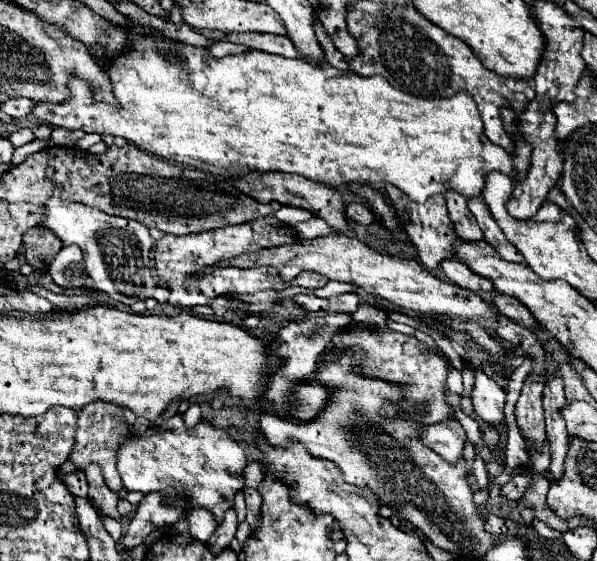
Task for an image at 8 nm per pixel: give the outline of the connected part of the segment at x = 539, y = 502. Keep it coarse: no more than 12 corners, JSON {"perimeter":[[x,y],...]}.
{"perimeter":[[533,475],[533,483],[515,509],[531,507],[535,517],[565,533],[569,527],[547,507],[549,481]]}

